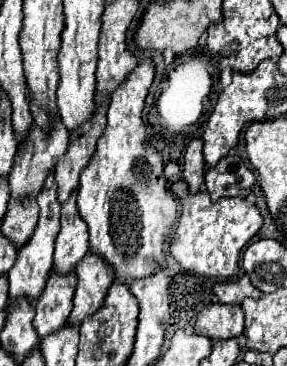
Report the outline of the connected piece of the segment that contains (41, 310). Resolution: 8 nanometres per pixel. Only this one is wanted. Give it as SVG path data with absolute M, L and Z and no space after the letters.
M50 271L42 295L36 299L34 329L40 337L66 325L72 311L72 297L76 289L76 273Z

